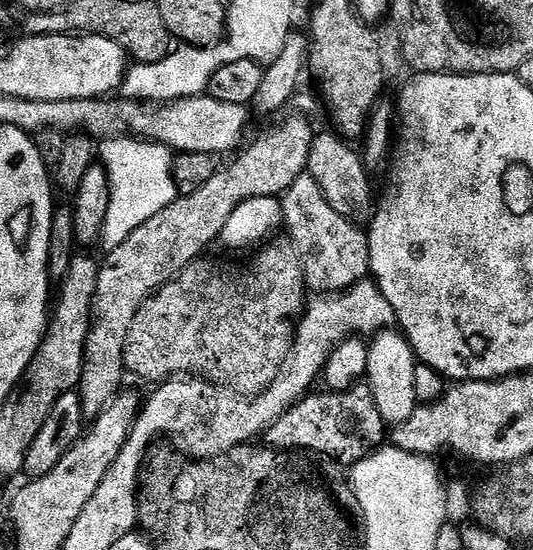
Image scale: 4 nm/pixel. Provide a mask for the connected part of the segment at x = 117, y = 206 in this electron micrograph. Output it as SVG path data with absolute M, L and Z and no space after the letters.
M121 136L107 139L102 150L112 185L112 212L106 218L102 239L103 249L109 251L118 248L118 244L122 244L126 236L130 236L136 228L142 228L150 216L162 212L162 208L166 208L178 197L178 191L174 154L169 147L135 136Z

